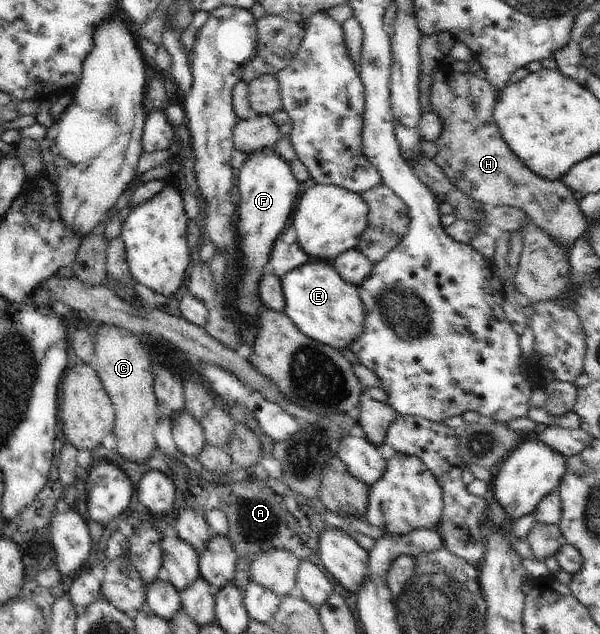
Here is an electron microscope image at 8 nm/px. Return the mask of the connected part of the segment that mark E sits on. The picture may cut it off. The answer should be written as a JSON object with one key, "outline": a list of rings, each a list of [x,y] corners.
{"outline":[[[310,259],[301,267],[288,271],[279,281],[285,298],[284,313],[292,319],[303,335],[341,351],[348,348],[363,333],[365,312],[358,294],[359,287],[342,279],[330,262]]]}

